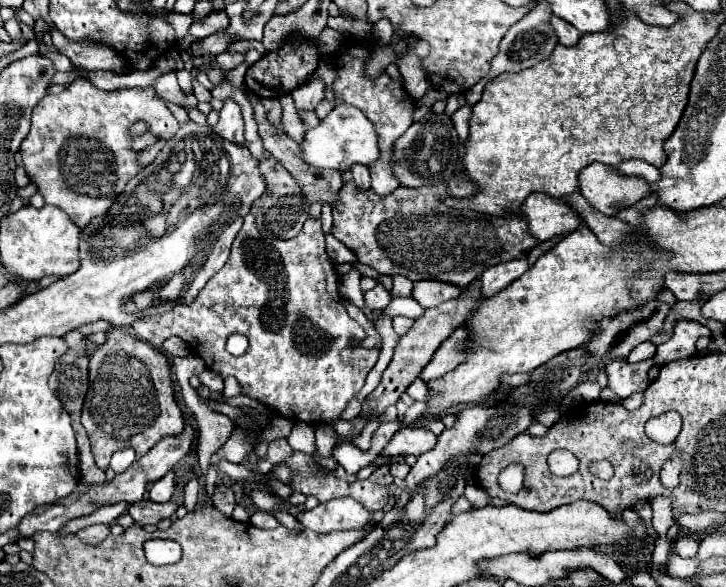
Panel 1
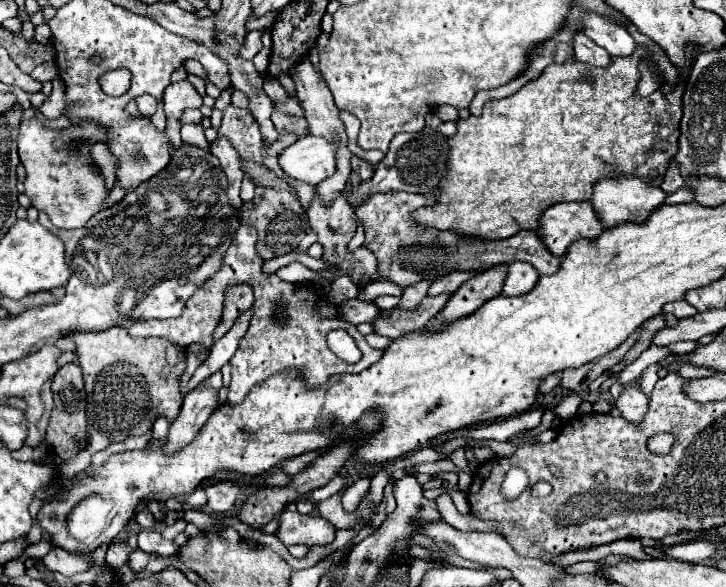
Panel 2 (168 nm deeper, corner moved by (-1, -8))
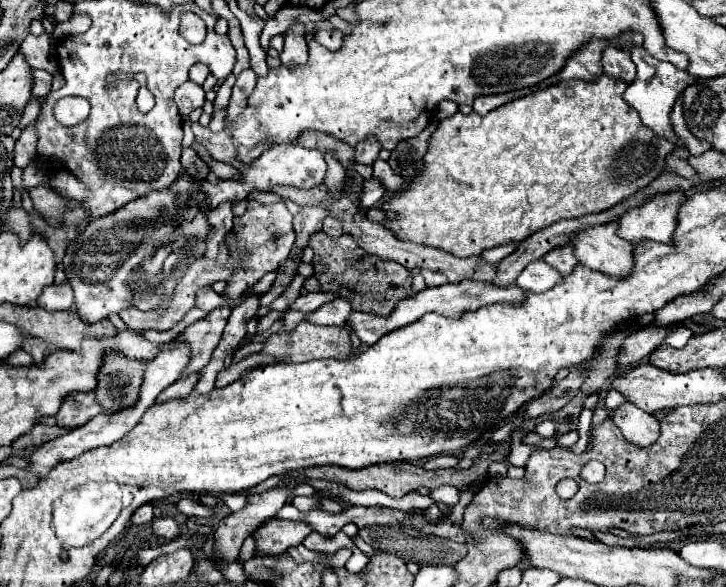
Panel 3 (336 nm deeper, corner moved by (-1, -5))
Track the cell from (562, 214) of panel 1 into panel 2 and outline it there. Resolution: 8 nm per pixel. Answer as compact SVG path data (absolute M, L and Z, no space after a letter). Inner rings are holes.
M562 202L550 206L540 218L540 238L554 256L564 256L576 240L594 240L604 232L590 202Z

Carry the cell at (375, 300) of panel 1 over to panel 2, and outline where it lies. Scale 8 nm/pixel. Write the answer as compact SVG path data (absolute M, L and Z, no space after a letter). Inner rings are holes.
M346 300L338 308L338 316L348 320L350 324L360 324L360 322L370 322L378 314L378 306L374 302L364 302L364 300Z

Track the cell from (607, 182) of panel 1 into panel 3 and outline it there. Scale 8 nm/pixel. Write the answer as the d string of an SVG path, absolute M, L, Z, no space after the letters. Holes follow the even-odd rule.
M668 191L668 193L656 193L648 197L642 205L636 205L628 209L620 219L618 219L618 235L624 237L626 241L642 241L642 239L652 239L652 241L670 241L672 239L672 229L676 229L676 207L680 201L686 201L682 191Z

